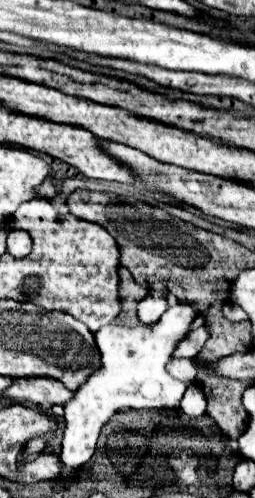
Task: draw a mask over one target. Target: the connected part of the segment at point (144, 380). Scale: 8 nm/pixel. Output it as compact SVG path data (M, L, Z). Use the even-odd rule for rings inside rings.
M152 291L148 297L138 301L140 323L152 323L152 325L136 325L136 327L108 325L94 333L102 355L102 367L92 377L88 377L84 387L80 387L74 393L72 401L68 401L68 405L64 407L66 427L64 427L60 459L66 467L78 469L86 461L90 461L90 457L96 451L100 429L110 421L114 413L126 409L176 409L178 407L186 391L186 385L174 381L166 373L166 363L172 359L176 347L188 337L188 331L196 315L198 313L190 303L176 303L168 307L166 293Z

